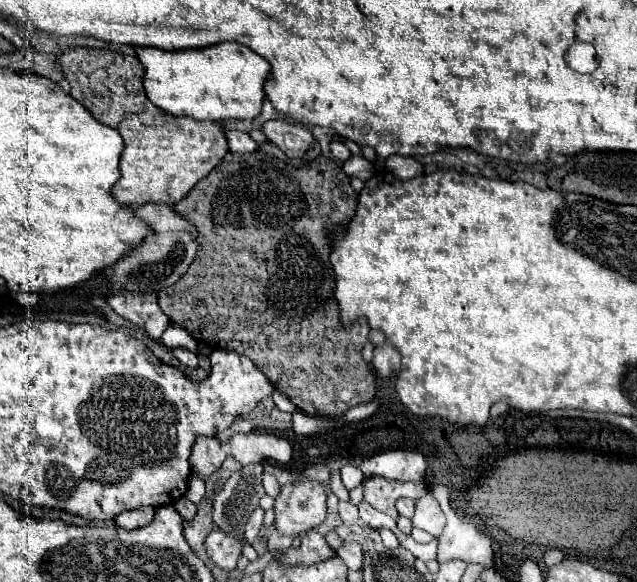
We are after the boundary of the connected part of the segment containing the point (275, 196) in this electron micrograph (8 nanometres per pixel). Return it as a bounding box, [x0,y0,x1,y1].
[158,152,376,416]

